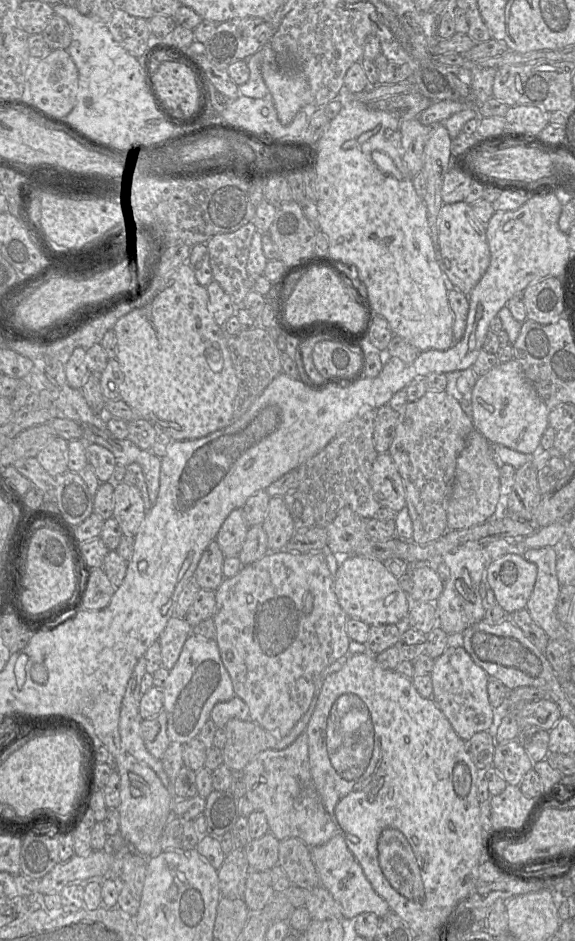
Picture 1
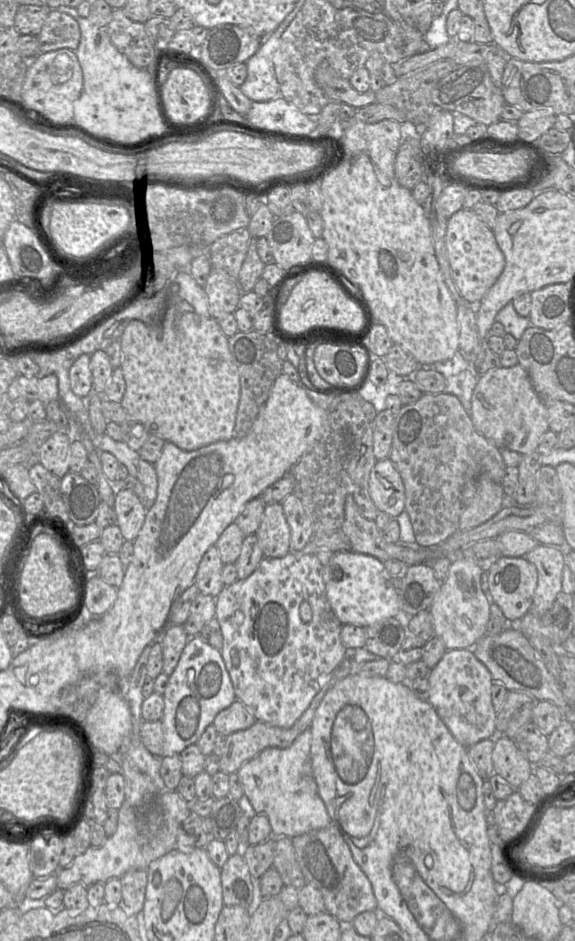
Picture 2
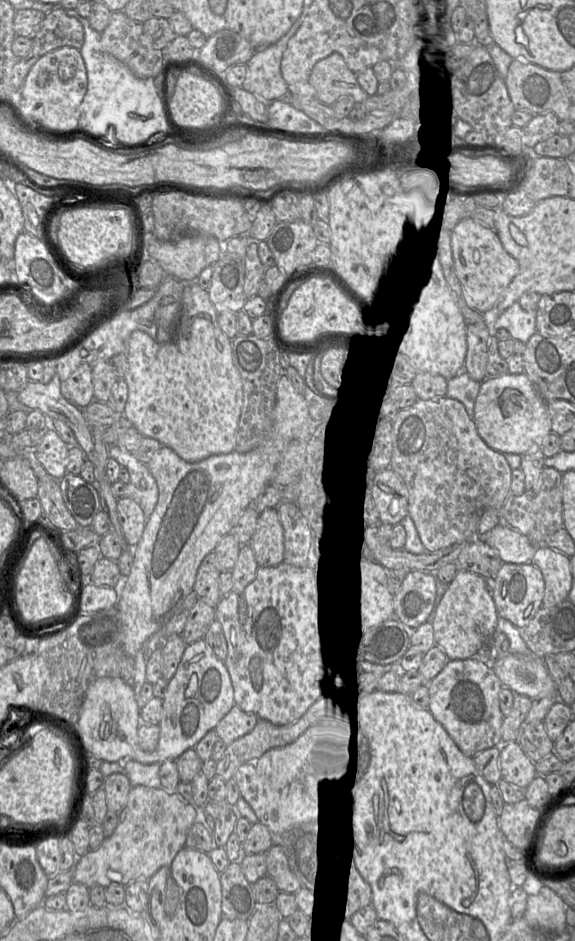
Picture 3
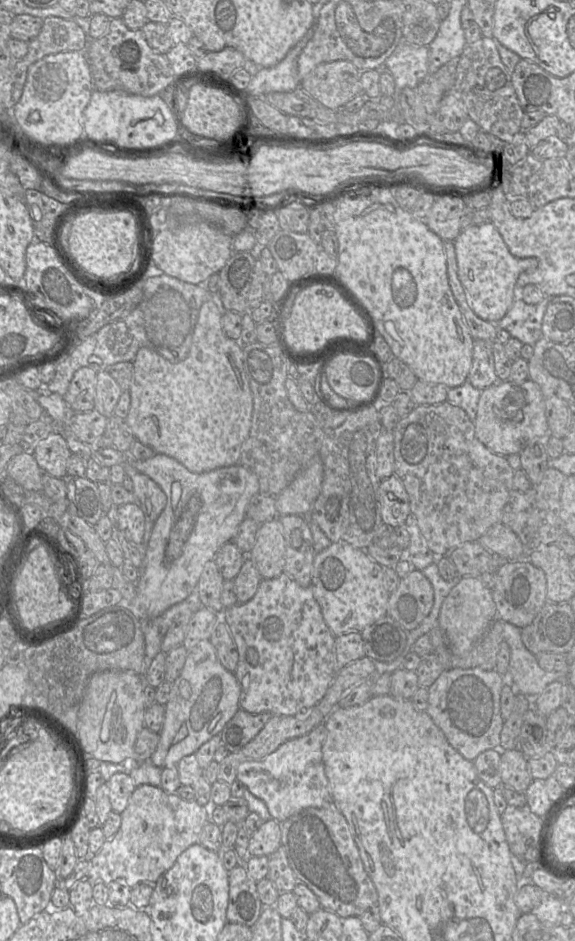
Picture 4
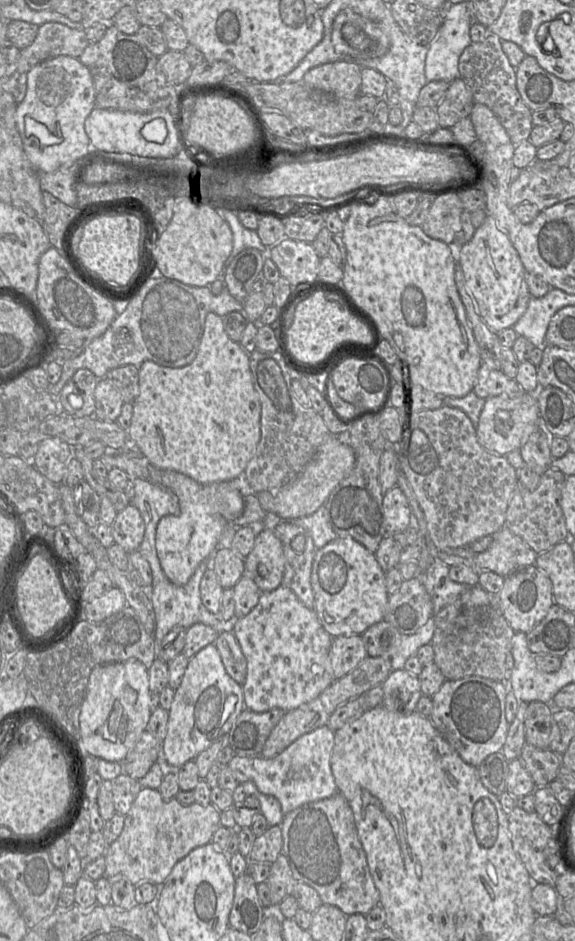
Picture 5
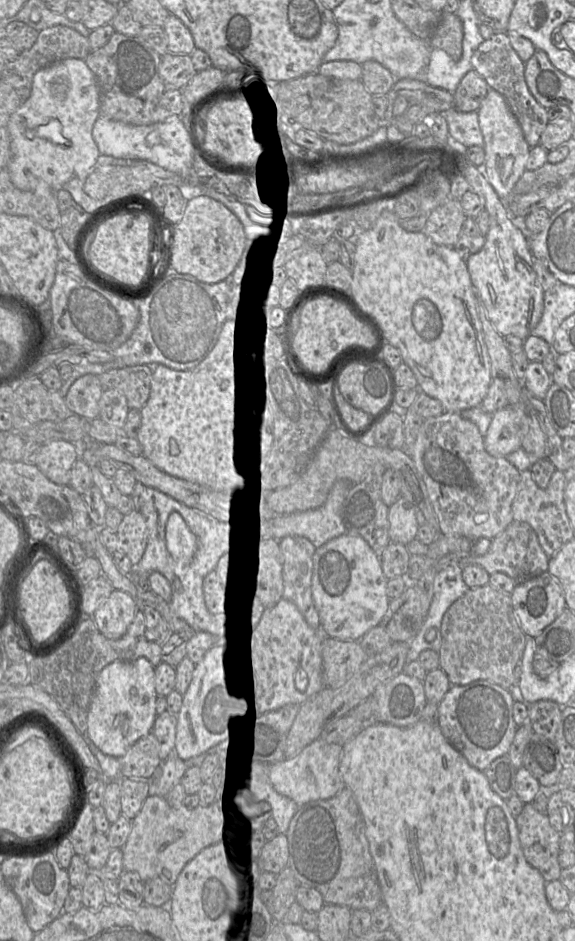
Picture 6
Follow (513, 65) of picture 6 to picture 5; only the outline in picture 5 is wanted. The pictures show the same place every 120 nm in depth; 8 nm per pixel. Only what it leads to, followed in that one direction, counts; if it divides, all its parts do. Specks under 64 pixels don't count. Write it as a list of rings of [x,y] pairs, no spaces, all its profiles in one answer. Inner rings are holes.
[[[489,32],[479,42],[471,42],[459,58],[459,77],[465,82],[472,92],[474,104],[484,104],[498,118],[505,128],[511,142],[520,144],[529,139],[533,128],[532,112],[524,104],[516,87],[516,69],[510,64],[502,50],[501,39]]]

